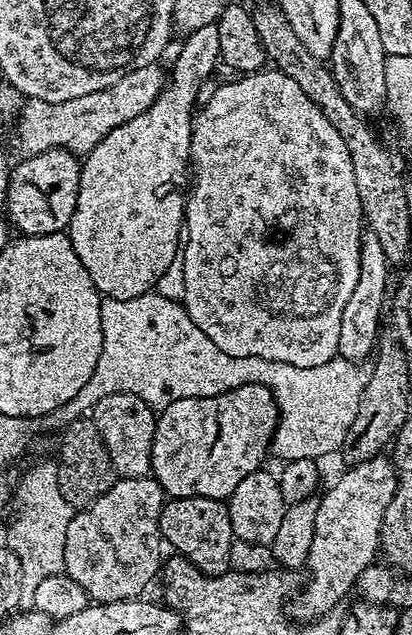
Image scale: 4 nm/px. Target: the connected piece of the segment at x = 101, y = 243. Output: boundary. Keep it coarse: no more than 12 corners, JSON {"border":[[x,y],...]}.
{"border":[[217,24],[85,154],[68,236],[106,299],[180,256]]}

